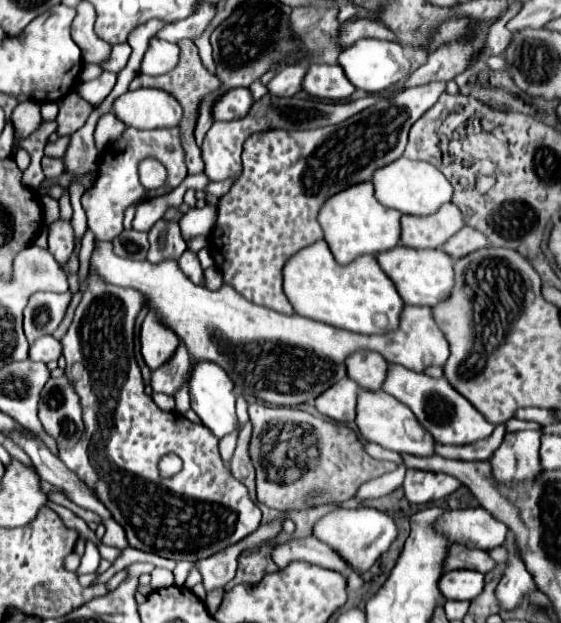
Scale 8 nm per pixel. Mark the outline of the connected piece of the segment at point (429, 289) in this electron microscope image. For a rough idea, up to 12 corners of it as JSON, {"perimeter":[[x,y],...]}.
{"perimeter":[[397,245],[375,259],[407,305],[451,293],[453,259]]}

